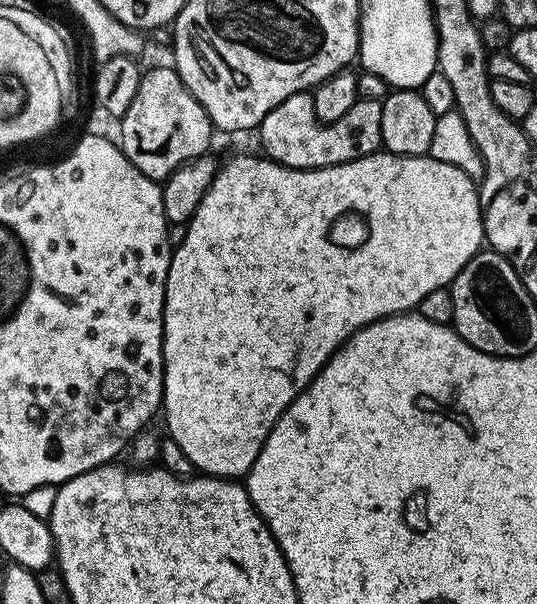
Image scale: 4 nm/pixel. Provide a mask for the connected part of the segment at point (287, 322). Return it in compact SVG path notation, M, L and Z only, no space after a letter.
M376 151L355 161L327 165L323 169L290 169L266 155L231 157L222 162L219 174L201 199L197 211L185 226L183 242L174 246L167 272L163 304L163 403L167 430L177 447L189 455L200 474L228 479L243 479L253 467L263 441L277 419L305 391L305 387L325 367L325 363L359 329L382 317L414 310L429 291L445 289L455 276L480 252L484 244L483 212L479 206L476 182L465 171L429 155L402 157Z

